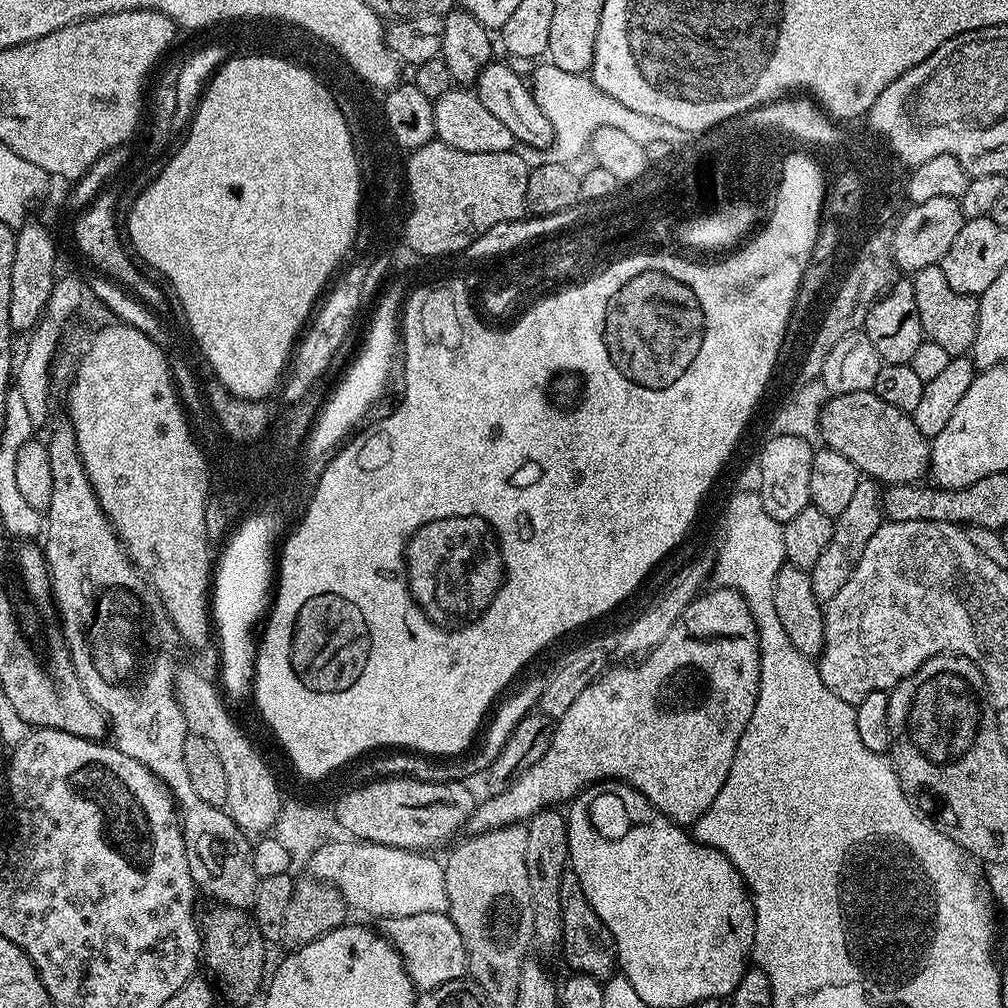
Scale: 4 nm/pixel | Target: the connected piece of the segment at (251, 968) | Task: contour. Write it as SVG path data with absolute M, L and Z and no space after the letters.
M212 906L212 909L205 916L203 913L200 934L202 937L202 964L205 969L208 967L213 972L211 975L218 985L219 995L223 999L225 996L232 1004L250 1003L255 998L256 991L260 988L260 983L262 983L262 988L266 980L266 972L264 976L264 947L266 947L266 941L261 936L260 931L256 929L255 920L242 908Z

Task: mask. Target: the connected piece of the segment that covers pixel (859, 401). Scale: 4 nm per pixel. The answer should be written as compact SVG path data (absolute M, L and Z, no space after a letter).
M855 391L829 397L818 409L823 447L833 448L842 458L850 458L865 477L881 485L914 484L923 481L932 463L929 437L914 426L911 415L890 406L875 392Z

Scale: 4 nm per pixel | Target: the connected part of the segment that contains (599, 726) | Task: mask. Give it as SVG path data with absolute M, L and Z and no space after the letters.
M713 587L713 592L705 591L682 610L678 622L670 626L670 634L658 642L658 646L653 652L647 653L633 668L609 667L604 675L598 677L582 694L578 694L578 699L570 705L570 710L562 714L556 720L554 738L550 738L550 750L514 782L504 792L497 792L489 795L489 800L481 799L477 803L475 810L470 814L466 828L471 835L477 836L483 832L489 832L495 828L501 828L507 824L518 824L527 822L534 814L538 814L544 808L555 808L569 803L584 789L591 784L599 784L601 780L618 780L622 784L628 784L634 790L638 790L652 803L659 812L676 821L681 826L691 826L695 824L706 810L710 810L710 802L718 798L718 790L726 782L726 774L730 774L730 766L734 762L734 750L738 750L738 738L742 738L742 730L746 730L746 722L750 722L750 714L754 714L754 706L758 702L758 686L760 685L760 647L758 646L758 634L756 633L756 623L742 598L742 594L734 588Z

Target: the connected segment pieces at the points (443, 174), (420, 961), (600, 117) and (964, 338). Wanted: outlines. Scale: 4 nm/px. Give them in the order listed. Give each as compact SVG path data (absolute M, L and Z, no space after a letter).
M438 139L415 149L409 156L412 157L408 160L406 177L415 197L415 212L408 228L408 240L422 253L448 252L448 249L460 248L464 244L470 246L486 230L493 229L498 221L492 206L500 206L506 194L522 194L530 171L528 164L522 162L519 151L470 154L466 150L454 150Z
M427 912L410 914L406 918L387 918L383 921L383 935L387 936L397 952L400 953L404 968L417 990L437 988L446 982L465 979L468 971L468 951L458 926L447 912Z
M550 62L540 63L535 65L536 73L530 76L530 87L538 106L542 106L542 114L550 118L556 131L554 153L557 161L572 162L583 148L585 151L589 147L592 135L599 128L617 128L622 130L622 134L634 138L634 142L643 145L685 137L686 130L678 130L678 126L670 126L670 122L658 122L658 118L646 118L646 114L638 114L638 110L630 110L630 106L610 98L592 83L591 75L570 74L566 70L558 70L558 66Z
M939 264L922 266L922 270L918 270L911 277L911 282L925 337L942 346L950 357L971 353L974 338L978 334L979 299L970 294L958 294L958 290L954 290L954 286L946 282L946 274L942 274Z

